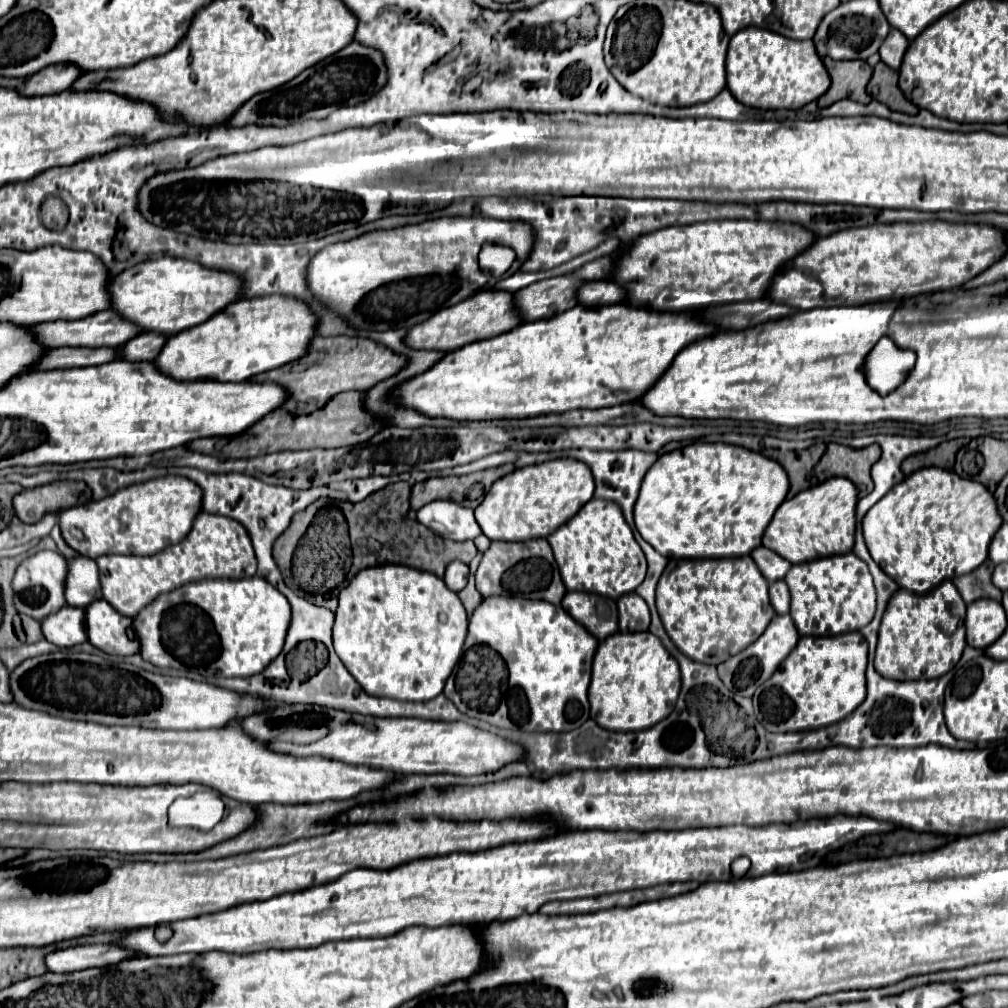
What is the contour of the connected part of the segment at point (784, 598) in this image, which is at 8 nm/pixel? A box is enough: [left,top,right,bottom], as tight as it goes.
[769,580,789,614]

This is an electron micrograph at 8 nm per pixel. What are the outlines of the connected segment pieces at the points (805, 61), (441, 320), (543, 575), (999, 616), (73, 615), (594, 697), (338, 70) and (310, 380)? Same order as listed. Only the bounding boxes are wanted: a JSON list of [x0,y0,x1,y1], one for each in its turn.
[[727,28,831,110],[403,290,519,352],[475,538,567,606],[967,600,1007,650],[41,606,87,648],[589,632,681,732],[211,42,387,128],[251,336,405,416]]

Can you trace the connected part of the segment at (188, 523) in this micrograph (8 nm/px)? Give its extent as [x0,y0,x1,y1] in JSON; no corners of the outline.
[59,476,203,558]

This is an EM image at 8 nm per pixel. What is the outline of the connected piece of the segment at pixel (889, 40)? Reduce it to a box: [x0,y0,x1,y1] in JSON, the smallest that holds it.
[879,28,909,70]

